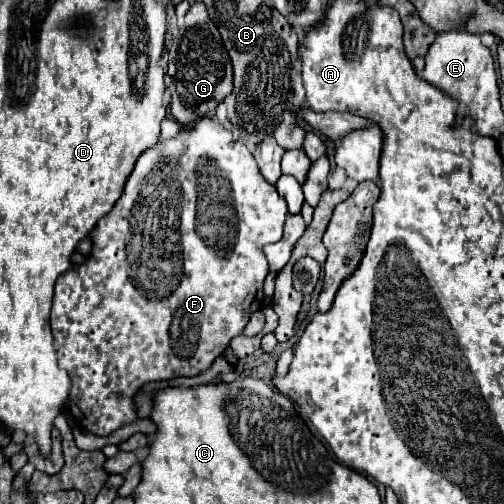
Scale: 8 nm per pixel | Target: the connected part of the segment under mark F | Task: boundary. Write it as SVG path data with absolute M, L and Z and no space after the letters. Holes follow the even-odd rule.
M210 116L200 118L194 126L190 126L190 130L180 130L180 134L176 138L172 138L168 142L160 142L158 146L152 146L136 160L136 166L124 184L124 192L122 192L120 200L92 230L92 240L94 240L92 258L86 264L74 266L66 274L62 274L54 288L50 326L52 326L56 350L58 350L58 364L60 364L60 368L68 370L68 374L72 378L72 394L70 394L68 406L70 406L72 416L76 418L76 422L82 428L86 428L88 432L92 432L96 436L108 436L114 430L118 430L126 424L132 424L136 420L134 396L146 382L172 380L174 376L198 376L200 372L204 372L212 366L214 358L220 356L228 348L230 340L236 338L238 334L242 334L244 326L250 320L250 312L254 312L254 308L260 308L260 304L264 300L262 286L264 286L264 280L268 274L268 260L266 260L262 248L266 244L272 244L282 238L282 228L284 228L286 216L288 216L288 210L286 210L284 198L278 194L276 186L270 186L262 178L252 152L240 140L236 140L232 132L222 128L216 118L210 118ZM212 188L256 188L256 190L250 190L250 192L222 190L222 196L214 196L214 202L212 202ZM244 194L248 194L250 200L238 198Z

